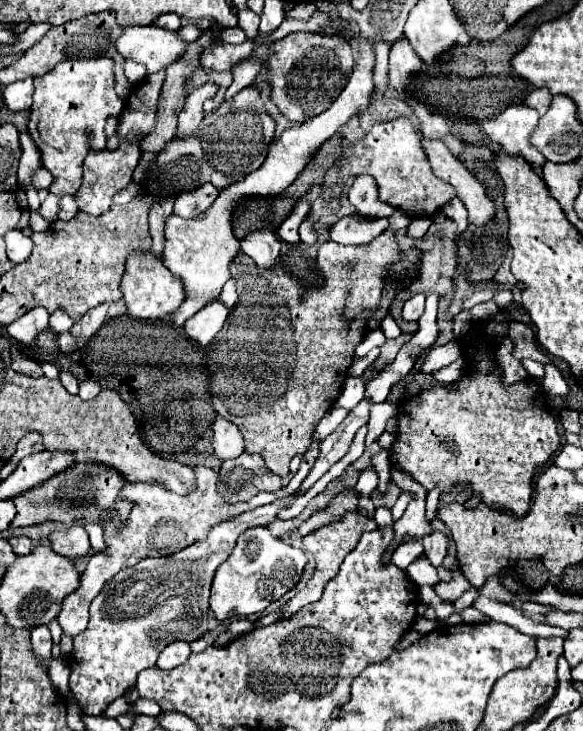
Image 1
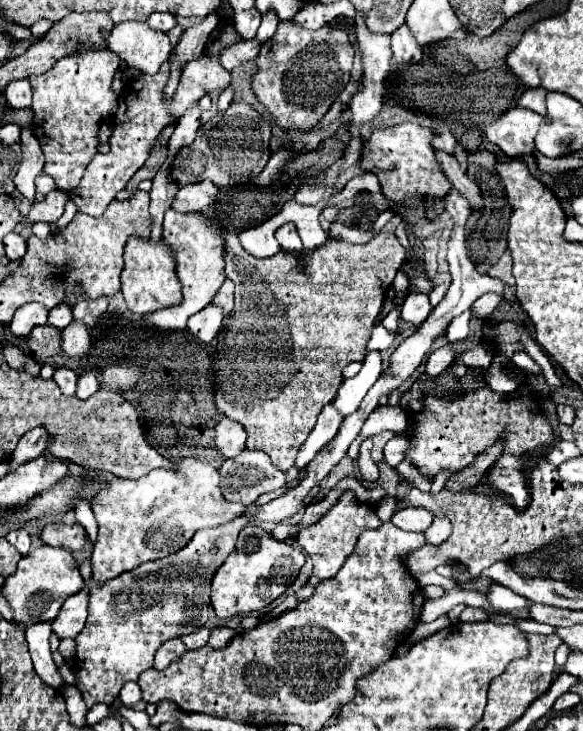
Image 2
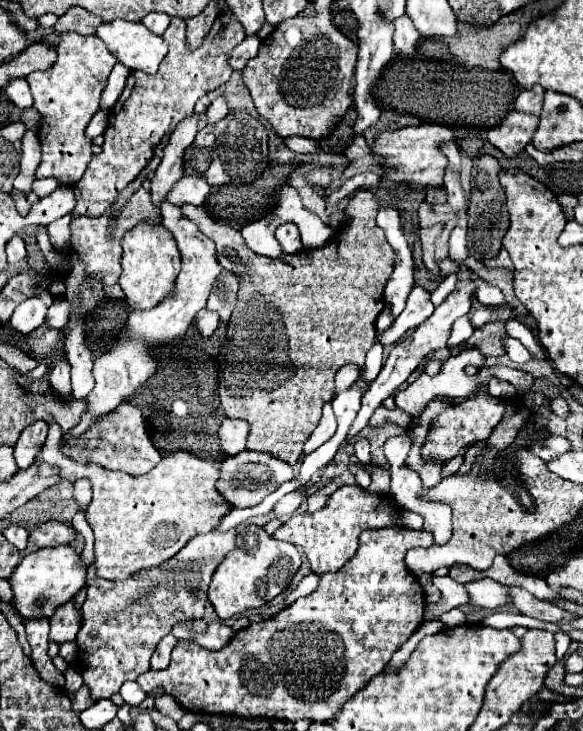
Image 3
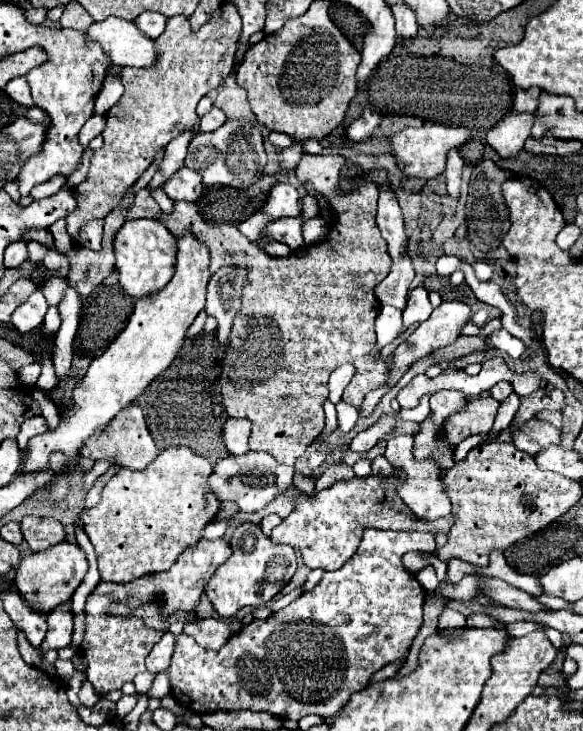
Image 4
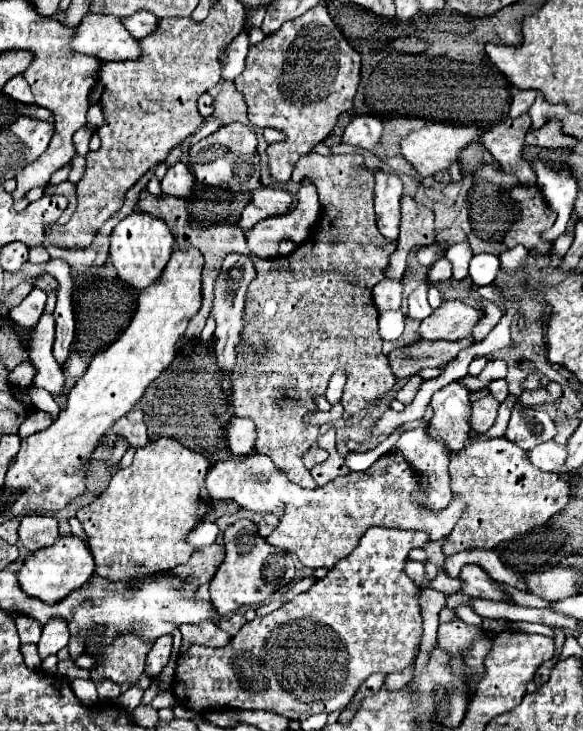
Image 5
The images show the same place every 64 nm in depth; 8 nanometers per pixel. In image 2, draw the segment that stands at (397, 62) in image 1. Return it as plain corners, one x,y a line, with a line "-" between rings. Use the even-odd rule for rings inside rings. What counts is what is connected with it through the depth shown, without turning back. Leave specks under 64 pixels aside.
402,24
398,28
396,34
392,34
392,60
396,64
406,64
406,62
420,62
422,58
422,50
412,34
412,30
408,28
408,24

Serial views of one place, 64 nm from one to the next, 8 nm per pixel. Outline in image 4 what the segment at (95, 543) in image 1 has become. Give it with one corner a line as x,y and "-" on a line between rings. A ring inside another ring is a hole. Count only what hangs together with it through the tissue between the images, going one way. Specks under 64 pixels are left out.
107,460
97,461
93,467
93,469
88,472
84,478
84,486
86,486
86,490
94,484
94,481
104,474
110,467
112,466
112,462

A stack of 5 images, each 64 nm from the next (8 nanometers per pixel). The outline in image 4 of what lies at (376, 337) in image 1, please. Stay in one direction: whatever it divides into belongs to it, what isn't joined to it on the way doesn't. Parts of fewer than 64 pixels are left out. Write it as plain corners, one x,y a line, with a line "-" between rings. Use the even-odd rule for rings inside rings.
424,286
414,288
408,294
408,304
404,308
404,330
414,322
424,322
432,314
432,304
428,300
428,290

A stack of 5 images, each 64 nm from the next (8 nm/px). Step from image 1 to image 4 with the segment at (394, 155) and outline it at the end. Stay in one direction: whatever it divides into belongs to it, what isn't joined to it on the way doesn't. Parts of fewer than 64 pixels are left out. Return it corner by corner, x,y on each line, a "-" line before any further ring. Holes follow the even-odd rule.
426,122
420,128
404,128
402,132
388,136
394,154
398,156
400,168
404,170
406,176
418,176
424,180
430,180
438,174
444,172
446,166
446,154
458,146
462,146
468,138
472,136
472,132
468,128
454,128
454,126
442,126
442,124
432,124

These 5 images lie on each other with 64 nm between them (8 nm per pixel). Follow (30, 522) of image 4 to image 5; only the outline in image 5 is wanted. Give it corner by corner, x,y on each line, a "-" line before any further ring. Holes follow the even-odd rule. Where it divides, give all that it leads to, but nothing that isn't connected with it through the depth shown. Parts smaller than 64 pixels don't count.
28,514
20,522
18,538
26,550
36,552
56,542
58,522
54,516
48,516
48,514

